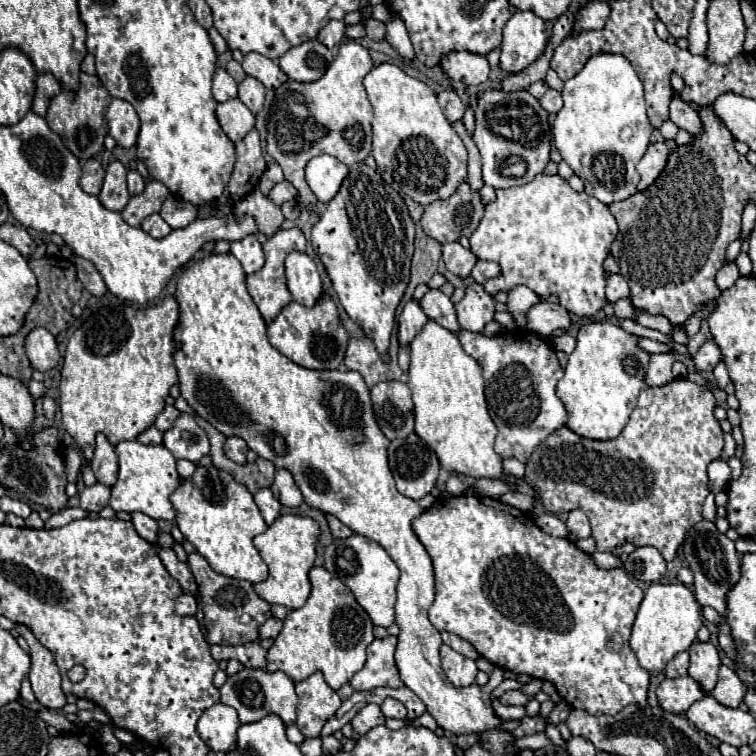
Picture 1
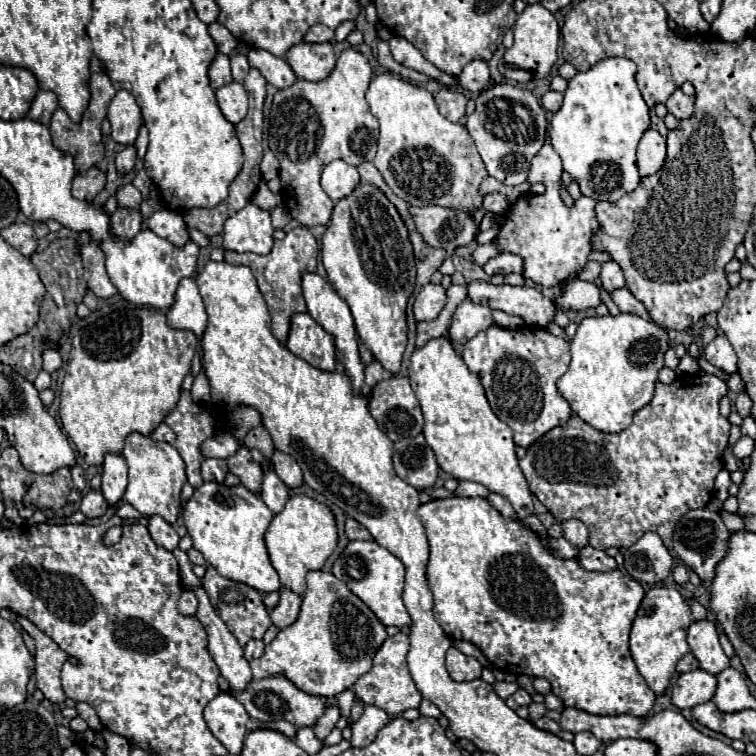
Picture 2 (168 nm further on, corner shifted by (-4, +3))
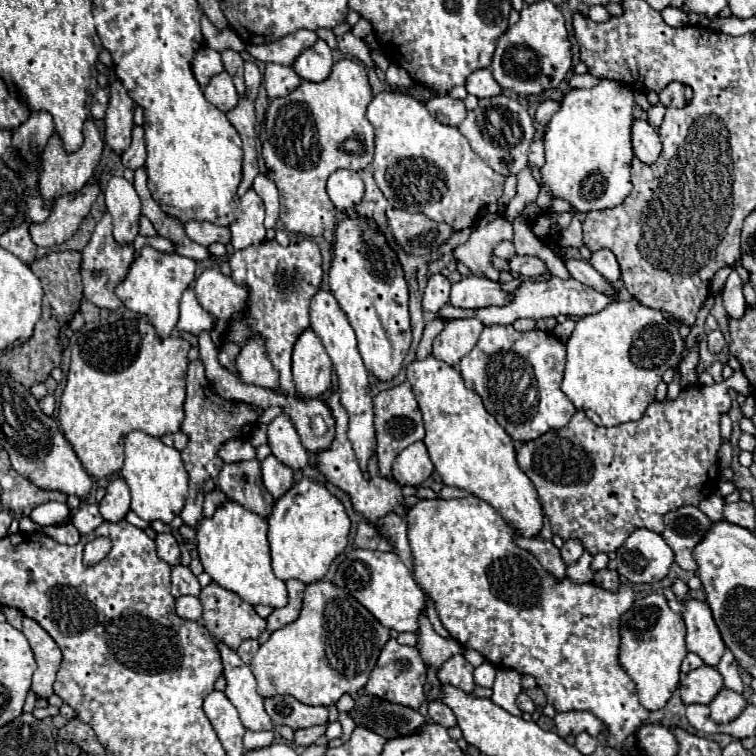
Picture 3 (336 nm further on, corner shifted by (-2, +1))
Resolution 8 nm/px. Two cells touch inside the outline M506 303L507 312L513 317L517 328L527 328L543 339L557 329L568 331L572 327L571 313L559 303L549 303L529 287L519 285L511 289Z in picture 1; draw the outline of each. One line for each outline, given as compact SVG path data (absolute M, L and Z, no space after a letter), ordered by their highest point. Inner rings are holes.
M519 285L511 289L506 303L507 312L513 317L517 328L527 328L527 313L531 307L538 304L540 297L529 287Z
M541 300L528 310L527 329L543 339L550 339L550 335L557 329L567 332L572 327L570 315L571 313L559 303Z

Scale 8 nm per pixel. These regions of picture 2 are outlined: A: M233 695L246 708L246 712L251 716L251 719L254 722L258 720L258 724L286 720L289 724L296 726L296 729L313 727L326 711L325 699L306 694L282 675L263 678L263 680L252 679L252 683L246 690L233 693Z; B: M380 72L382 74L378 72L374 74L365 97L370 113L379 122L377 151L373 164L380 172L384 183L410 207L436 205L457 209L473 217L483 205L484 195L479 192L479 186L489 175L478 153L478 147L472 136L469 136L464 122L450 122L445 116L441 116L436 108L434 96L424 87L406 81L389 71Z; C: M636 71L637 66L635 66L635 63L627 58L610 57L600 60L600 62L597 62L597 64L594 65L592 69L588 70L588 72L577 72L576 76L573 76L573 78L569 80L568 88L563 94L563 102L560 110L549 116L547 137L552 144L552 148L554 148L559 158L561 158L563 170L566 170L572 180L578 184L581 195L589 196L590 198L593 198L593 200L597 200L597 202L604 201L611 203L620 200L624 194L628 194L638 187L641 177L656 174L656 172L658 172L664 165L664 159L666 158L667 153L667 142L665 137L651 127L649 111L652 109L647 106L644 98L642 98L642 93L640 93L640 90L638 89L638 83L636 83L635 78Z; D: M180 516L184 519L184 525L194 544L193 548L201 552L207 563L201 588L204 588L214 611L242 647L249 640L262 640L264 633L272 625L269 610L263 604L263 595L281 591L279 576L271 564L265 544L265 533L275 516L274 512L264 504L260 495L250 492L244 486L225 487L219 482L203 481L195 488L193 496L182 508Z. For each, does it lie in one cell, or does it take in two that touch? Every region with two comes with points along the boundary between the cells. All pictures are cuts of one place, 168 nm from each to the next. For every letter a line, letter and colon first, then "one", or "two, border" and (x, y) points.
A: one
B: one
C: two, border (650, 126), (641, 135), (636, 146), (636, 166), (641, 176)
D: two, border (207, 565), (211, 565), (223, 577), (245, 583), (263, 594)

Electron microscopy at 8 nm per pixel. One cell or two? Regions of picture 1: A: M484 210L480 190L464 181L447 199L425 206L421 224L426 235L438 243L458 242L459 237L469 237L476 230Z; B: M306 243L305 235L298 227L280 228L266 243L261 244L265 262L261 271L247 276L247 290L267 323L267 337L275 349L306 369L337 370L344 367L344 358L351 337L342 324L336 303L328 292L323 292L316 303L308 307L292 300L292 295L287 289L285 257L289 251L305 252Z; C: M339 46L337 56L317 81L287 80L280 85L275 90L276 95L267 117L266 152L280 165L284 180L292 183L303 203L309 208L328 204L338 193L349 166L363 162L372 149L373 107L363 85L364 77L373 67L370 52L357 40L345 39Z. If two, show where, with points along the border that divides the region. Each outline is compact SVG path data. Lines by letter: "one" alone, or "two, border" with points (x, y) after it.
A: one
B: two, border (292, 301), (286, 304), (267, 324)
C: two, border (348, 166), (335, 156), (327, 153), (317, 154), (304, 166), (305, 183), (319, 204)

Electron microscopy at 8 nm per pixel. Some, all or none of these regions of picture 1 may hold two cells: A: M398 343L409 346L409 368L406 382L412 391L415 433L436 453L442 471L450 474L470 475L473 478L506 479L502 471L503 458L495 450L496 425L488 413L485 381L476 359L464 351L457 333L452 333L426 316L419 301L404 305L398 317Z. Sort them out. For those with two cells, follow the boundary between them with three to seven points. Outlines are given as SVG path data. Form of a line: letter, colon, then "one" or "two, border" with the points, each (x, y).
A: two, border (429, 319), (413, 338), (409, 346)

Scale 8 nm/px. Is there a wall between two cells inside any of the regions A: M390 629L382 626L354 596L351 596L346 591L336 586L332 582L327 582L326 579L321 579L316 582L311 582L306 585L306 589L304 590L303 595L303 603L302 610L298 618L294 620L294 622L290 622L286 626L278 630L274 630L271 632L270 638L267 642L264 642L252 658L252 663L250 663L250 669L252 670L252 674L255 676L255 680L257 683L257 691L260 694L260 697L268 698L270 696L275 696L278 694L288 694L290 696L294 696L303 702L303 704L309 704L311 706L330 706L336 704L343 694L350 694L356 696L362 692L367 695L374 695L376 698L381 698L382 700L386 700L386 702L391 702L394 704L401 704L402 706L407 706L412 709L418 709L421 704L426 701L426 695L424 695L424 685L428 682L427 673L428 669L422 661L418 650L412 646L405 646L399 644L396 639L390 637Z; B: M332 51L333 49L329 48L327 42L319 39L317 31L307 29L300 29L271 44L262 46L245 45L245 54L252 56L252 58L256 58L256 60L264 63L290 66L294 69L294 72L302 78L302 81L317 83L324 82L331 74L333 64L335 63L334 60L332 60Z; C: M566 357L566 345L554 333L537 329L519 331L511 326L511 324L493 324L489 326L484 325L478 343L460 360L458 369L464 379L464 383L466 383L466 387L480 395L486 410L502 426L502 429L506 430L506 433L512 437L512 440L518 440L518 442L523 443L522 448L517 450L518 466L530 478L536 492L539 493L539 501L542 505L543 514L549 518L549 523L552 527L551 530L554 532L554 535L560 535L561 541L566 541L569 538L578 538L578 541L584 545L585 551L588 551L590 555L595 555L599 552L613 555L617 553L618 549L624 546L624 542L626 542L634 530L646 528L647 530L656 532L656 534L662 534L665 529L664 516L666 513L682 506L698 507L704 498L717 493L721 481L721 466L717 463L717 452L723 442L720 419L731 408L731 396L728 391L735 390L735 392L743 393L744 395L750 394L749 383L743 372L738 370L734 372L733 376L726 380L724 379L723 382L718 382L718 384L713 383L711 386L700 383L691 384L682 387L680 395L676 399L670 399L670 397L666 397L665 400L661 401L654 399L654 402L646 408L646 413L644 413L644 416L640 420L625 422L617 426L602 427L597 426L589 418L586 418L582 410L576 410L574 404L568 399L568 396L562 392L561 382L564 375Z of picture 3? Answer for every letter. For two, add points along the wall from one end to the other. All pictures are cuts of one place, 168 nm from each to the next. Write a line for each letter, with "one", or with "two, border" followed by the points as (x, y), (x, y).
A: two, border (390, 637), (379, 651), (362, 691)
B: two, border (319, 39), (304, 49), (295, 58), (292, 66)
C: two, border (576, 410), (563, 426), (557, 429), (550, 429), (534, 439), (523, 443)

